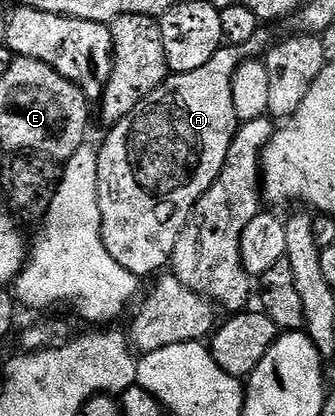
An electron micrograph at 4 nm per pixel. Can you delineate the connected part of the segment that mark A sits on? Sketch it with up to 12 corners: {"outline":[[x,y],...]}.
{"outline":[[261,27],[98,145],[106,249],[147,279],[218,179]]}

